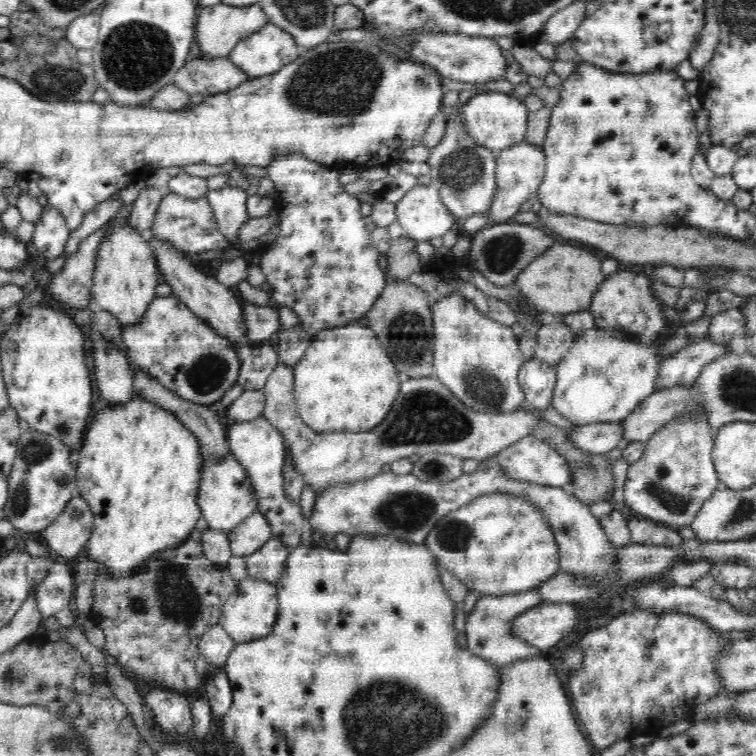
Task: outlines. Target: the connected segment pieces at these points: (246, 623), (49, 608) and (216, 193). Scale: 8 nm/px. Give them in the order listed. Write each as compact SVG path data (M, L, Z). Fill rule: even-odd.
M245 578L238 583L234 594L222 610L219 624L230 635L236 644L245 644L270 635L278 616L277 588L274 583Z
M58 561L36 588L36 605L44 619L74 603L74 571L69 562Z
M227 186L210 189L206 197L214 211L219 231L234 242L241 226L250 220L246 208L246 188Z

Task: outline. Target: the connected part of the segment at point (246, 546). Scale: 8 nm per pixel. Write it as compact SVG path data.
M255 511L238 525L233 532L227 534L234 556L245 557L257 552L273 537L270 523L260 512Z

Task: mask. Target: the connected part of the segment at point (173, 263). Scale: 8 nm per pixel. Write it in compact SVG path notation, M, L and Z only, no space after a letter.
M150 234L148 242L150 247L154 249L154 255L156 255L158 261L159 274L171 286L172 294L184 302L198 318L201 318L208 326L211 326L218 333L218 336L229 340L235 350L238 350L237 354L240 355L242 361L246 354L250 353L252 346L248 346L250 340L248 340L248 335L246 335L246 323L244 323L244 317L242 317L243 305L240 301L238 302L236 295L234 295L234 290L196 270L194 265L190 263L188 256L179 254L171 244L161 242L153 234Z

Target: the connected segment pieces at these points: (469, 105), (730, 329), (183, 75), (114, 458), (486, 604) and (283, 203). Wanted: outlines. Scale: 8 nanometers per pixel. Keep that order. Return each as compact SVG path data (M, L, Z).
M483 88L460 109L465 128L479 149L493 151L496 154L526 139L528 112L521 95L487 91Z
M741 309L724 310L711 317L707 337L712 342L729 345L736 336L744 334L744 322L746 322L746 317Z
M198 57L178 70L174 76L175 86L186 94L222 94L230 92L242 82L246 82L248 76L234 66L230 58Z
M134 396L124 404L102 403L95 408L79 451L76 472L79 494L93 515L88 556L106 565L112 577L130 576L154 553L183 544L200 520L198 492L202 479L202 449L199 438L169 410Z
M536 589L528 592L518 592L518 594L504 594L504 596L477 594L477 597L476 607L470 616L466 617L465 622L467 651L477 658L483 658L493 666L498 666L498 668L542 654L540 649L529 646L524 640L520 640L512 634L514 618L518 618L528 610L545 604L544 598Z
M298 152L288 156L274 156L265 167L277 191L275 210L279 211L279 232L271 250L261 256L259 264L271 288L268 294L278 306L286 306L296 312L298 325L314 336L322 329L344 326L362 321L376 302L384 286L386 276L378 265L379 252L372 246L366 229L366 218L360 215L360 201L344 190L340 172L308 160Z

